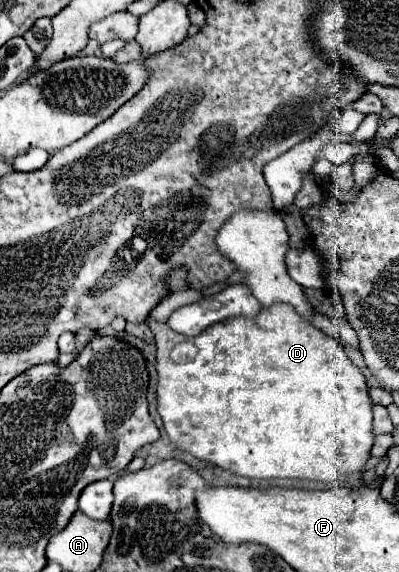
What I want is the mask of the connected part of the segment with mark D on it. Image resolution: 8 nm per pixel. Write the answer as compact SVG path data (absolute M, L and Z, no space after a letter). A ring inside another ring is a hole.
M277 305L277 307L269 307L269 311L261 309L261 313L257 313L253 319L229 319L229 323L217 323L217 327L211 327L209 331L203 331L201 335L197 335L197 339L185 339L183 335L173 333L165 323L157 323L155 319L147 317L145 319L147 327L153 331L155 341L157 341L157 373L159 373L159 387L157 387L157 411L165 423L165 433L171 439L171 443L175 443L181 451L197 457L199 461L205 461L213 467L231 471L239 477L247 477L247 479L261 479L261 481L317 481L323 485L345 485L345 487L361 487L363 483L363 467L367 463L367 459L371 457L371 447L373 447L373 413L371 413L371 399L369 399L369 389L365 383L365 377L361 373L361 369L347 357L343 345L325 335L323 331L315 329L315 327L305 327L305 323L301 323L301 317L297 315L297 311L293 311L293 307L285 307L285 305ZM181 341L189 341L197 347L197 355L191 361L185 363L175 363L169 353L171 349L181 343Z

